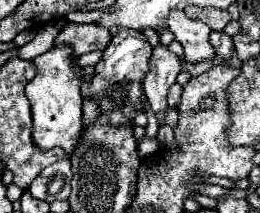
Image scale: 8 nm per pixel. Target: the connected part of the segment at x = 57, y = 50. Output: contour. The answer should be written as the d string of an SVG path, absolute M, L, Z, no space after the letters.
M67 45L53 47L47 53L33 59L37 67L37 75L33 81L27 83L25 95L31 103L33 113L33 143L41 151L49 151L59 147L65 151L67 157L73 155L77 141L83 133L83 119L81 119L81 71L73 65L73 53Z

